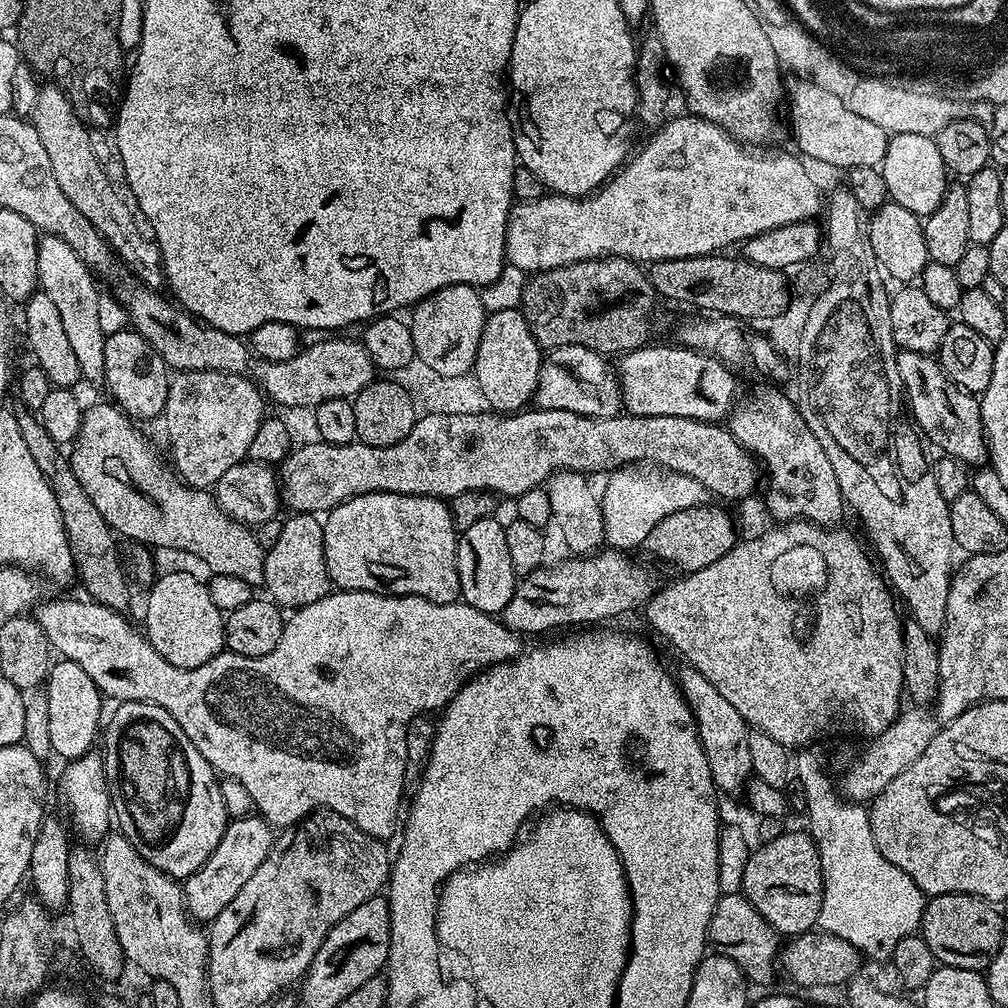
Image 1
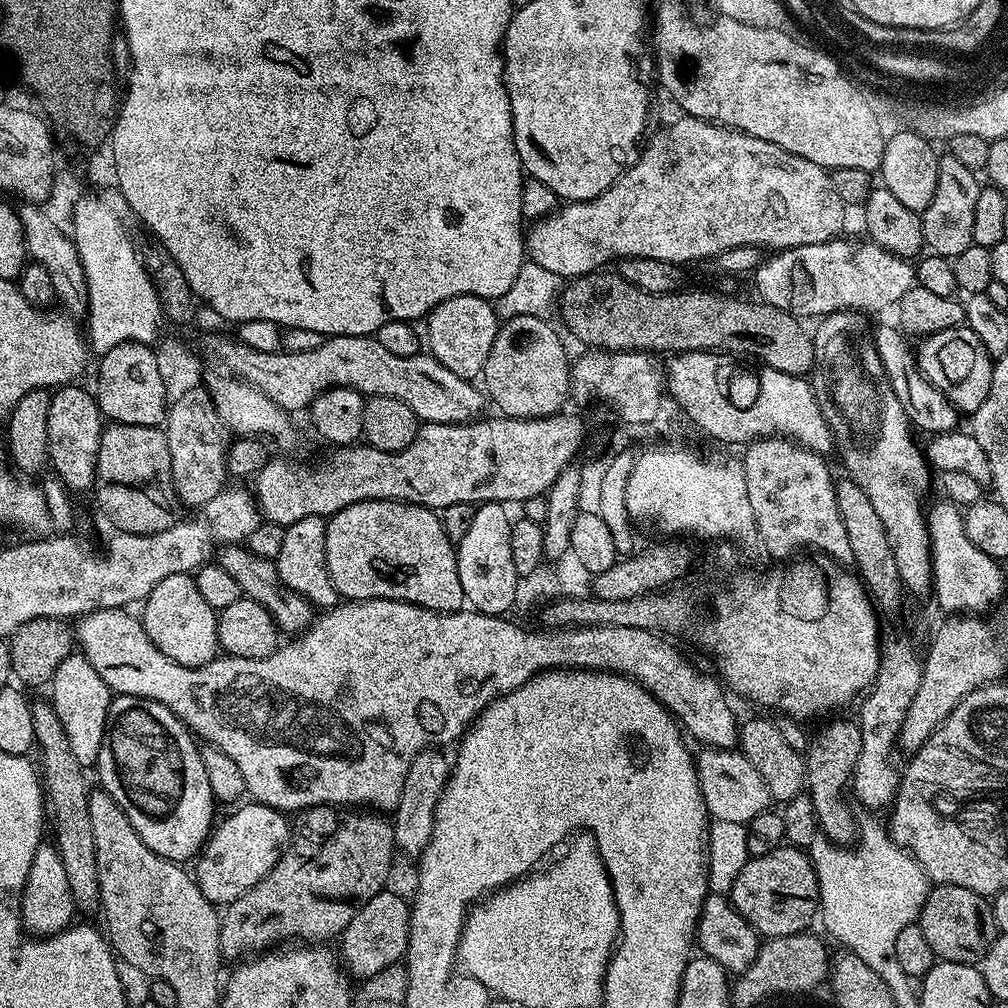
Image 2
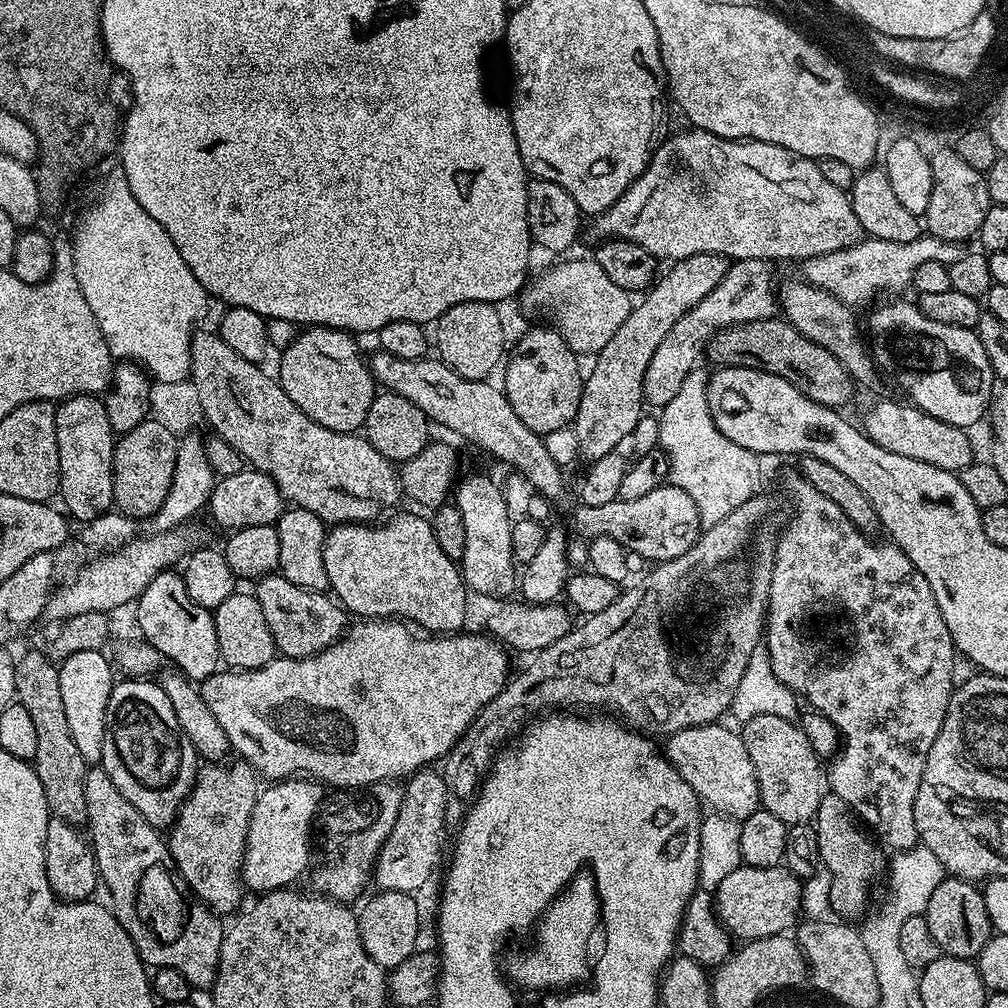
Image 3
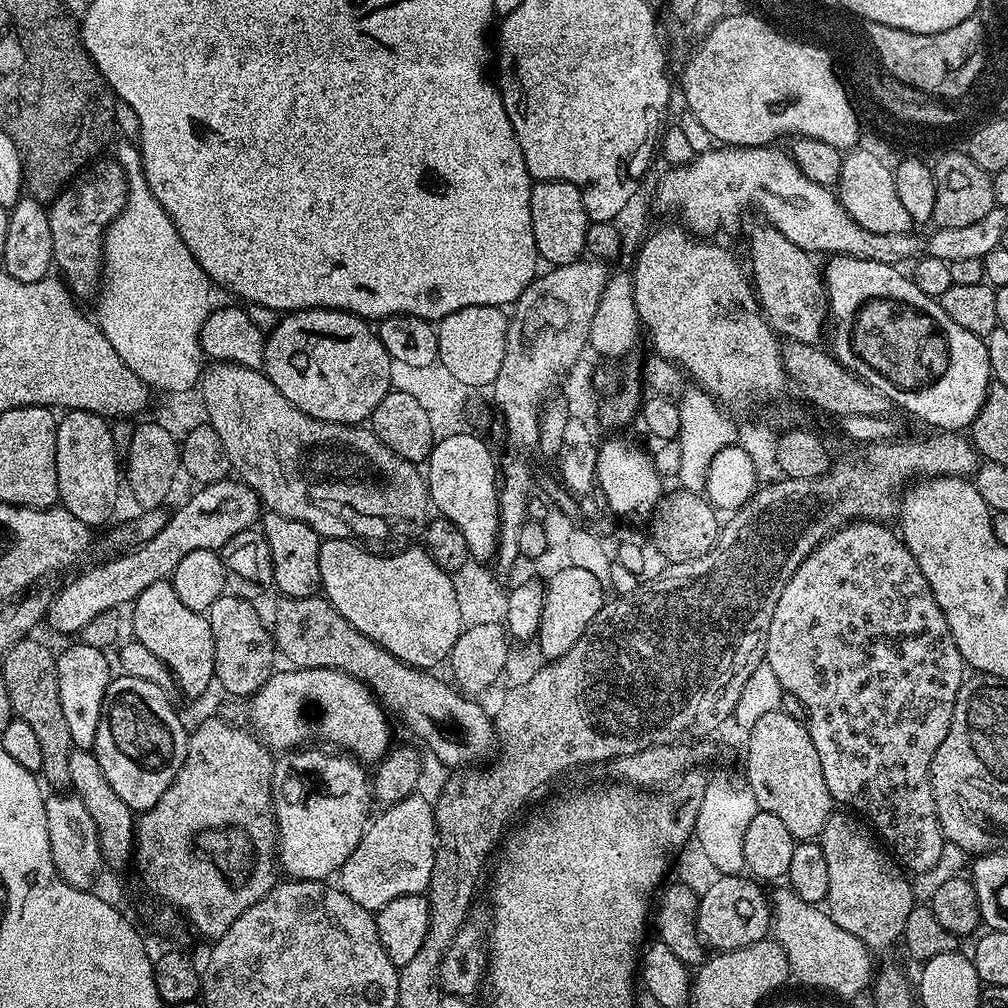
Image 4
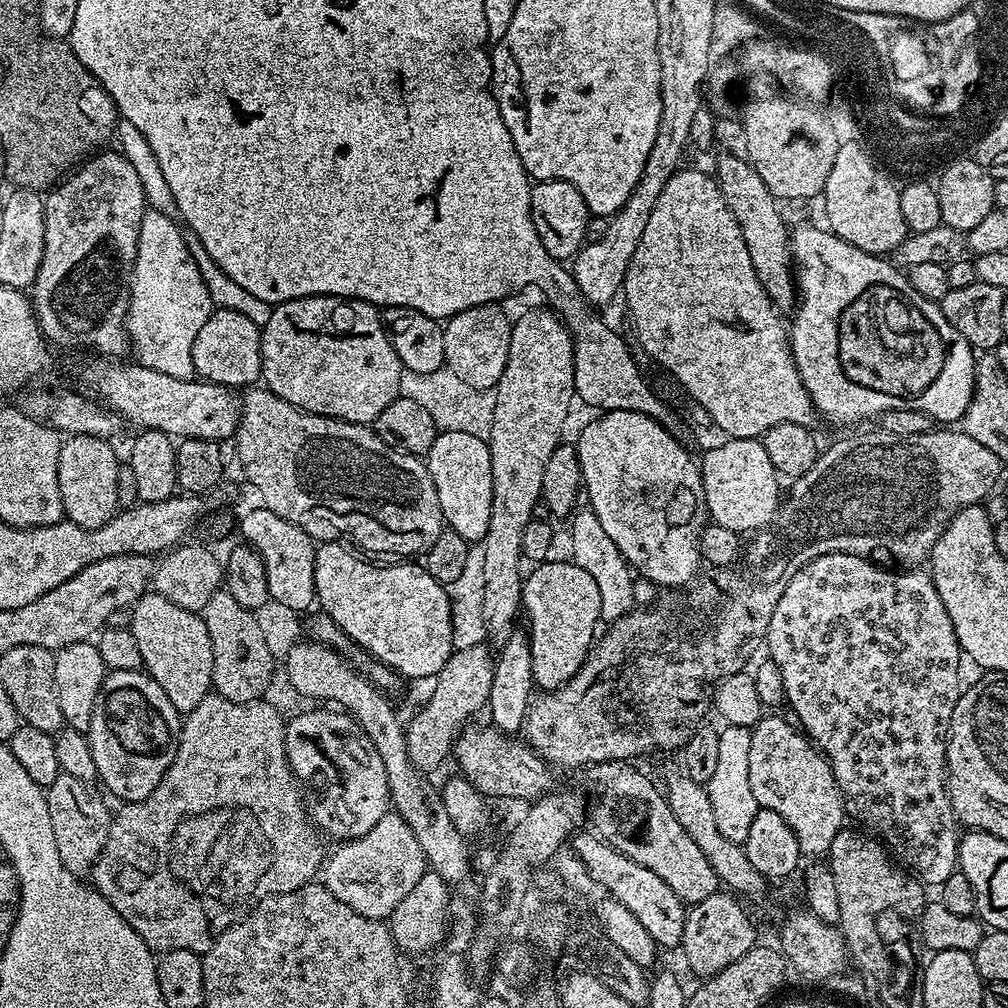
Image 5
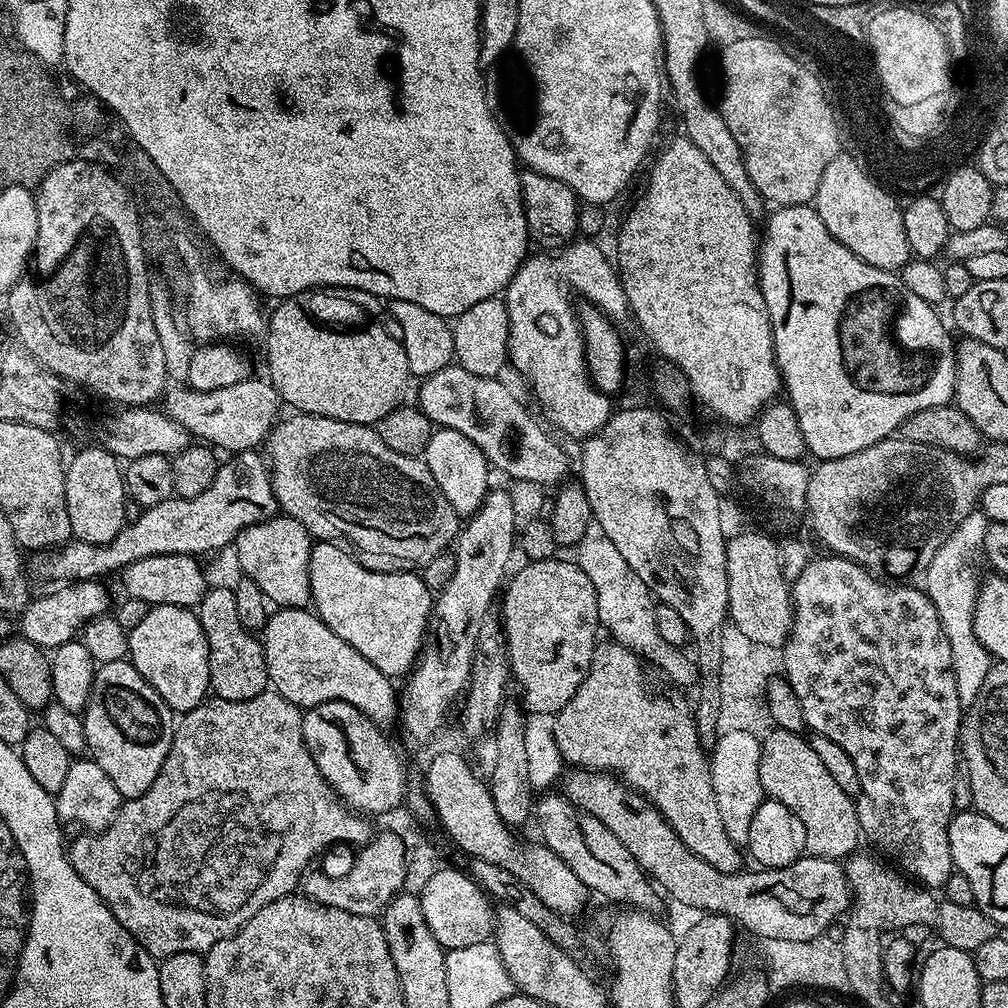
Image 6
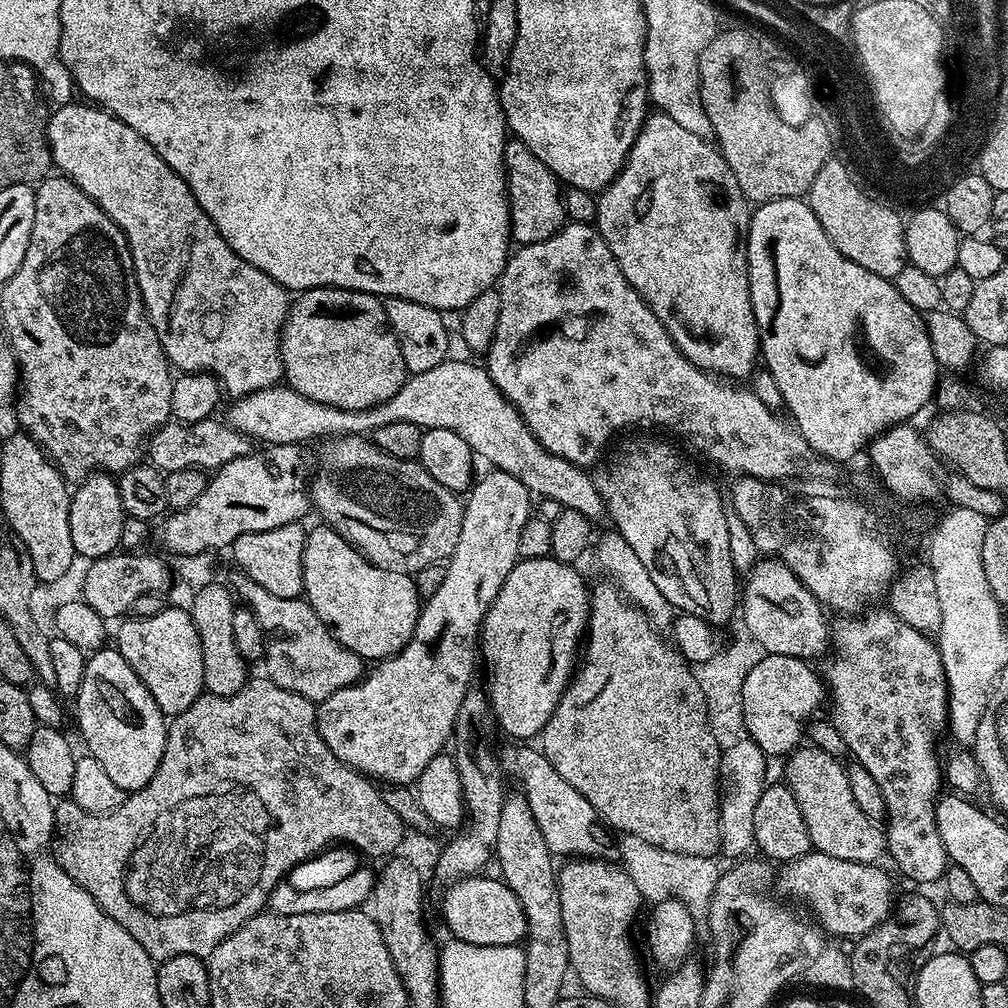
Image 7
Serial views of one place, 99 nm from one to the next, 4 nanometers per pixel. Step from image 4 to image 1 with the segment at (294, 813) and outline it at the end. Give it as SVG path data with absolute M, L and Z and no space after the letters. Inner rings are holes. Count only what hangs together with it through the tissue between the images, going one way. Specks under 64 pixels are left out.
M253 814L232 820L228 829L222 834L222 842L214 848L214 854L194 874L190 874L183 881L184 905L188 907L188 914L197 922L210 922L230 902L234 902L234 894L246 886L248 879L254 875L254 870L266 862L266 854L270 854L274 839L273 825L263 816Z

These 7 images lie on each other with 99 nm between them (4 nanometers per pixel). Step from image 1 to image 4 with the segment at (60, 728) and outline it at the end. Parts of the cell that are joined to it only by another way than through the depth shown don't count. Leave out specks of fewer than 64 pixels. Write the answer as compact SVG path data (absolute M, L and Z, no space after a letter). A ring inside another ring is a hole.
M74 642L56 657L58 670L58 699L62 702L62 714L66 718L73 749L95 749L98 722L102 715L102 698L106 698L106 686L113 679L114 668L108 665L105 649Z

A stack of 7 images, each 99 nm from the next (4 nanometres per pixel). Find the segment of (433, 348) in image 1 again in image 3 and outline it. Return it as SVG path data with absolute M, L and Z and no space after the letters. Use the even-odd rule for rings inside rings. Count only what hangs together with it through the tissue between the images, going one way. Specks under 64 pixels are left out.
M462 302L458 306L450 306L450 310L443 312L435 321L434 344L440 347L439 359L462 374L462 378L488 380L491 372L501 367L506 348L504 352L504 320L498 309L496 304L486 302Z

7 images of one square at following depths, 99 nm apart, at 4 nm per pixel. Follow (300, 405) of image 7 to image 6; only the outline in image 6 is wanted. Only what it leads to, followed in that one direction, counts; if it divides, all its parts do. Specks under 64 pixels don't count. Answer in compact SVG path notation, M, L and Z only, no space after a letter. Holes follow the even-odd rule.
M453 362L447 368L438 370L438 374L423 377L420 388L418 407L431 418L433 425L450 430L458 430L458 434L466 434L478 450L487 458L489 465L500 472L505 472L512 480L525 480L528 484L552 484L556 486L565 479L568 472L568 456L544 433L545 425L535 420L524 409L524 404L503 384L503 379L490 376L470 374L465 368ZM249 378L235 386L222 386L222 390L205 392L187 386L169 387L166 392L166 412L174 422L178 422L178 426L187 430L189 437L221 453L251 452L259 449L267 441L269 432L282 416L282 401L271 380L256 379Z

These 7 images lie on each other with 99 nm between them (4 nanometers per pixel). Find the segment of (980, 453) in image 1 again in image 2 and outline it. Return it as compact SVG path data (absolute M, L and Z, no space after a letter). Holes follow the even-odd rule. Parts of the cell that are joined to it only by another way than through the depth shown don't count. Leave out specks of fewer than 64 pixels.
M884 324L881 328L873 329L873 344L878 358L884 367L886 378L898 396L898 402L902 402L902 410L908 416L908 422L913 429L920 428L927 434L950 432L957 427L958 413L956 407L946 398L940 390L930 383L920 372L920 364L916 361L916 352L908 343L909 337L899 327Z

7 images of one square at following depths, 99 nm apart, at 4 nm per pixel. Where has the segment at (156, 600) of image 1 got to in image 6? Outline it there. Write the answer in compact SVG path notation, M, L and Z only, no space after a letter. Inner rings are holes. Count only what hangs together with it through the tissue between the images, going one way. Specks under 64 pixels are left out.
M157 604L149 607L142 622L138 622L138 626L127 629L127 633L127 659L136 667L138 674L142 674L142 678L146 678L150 686L154 686L162 702L166 702L166 706L170 706L173 713L183 714L194 710L194 706L205 700L210 692L210 646L200 625L200 617L193 609Z

